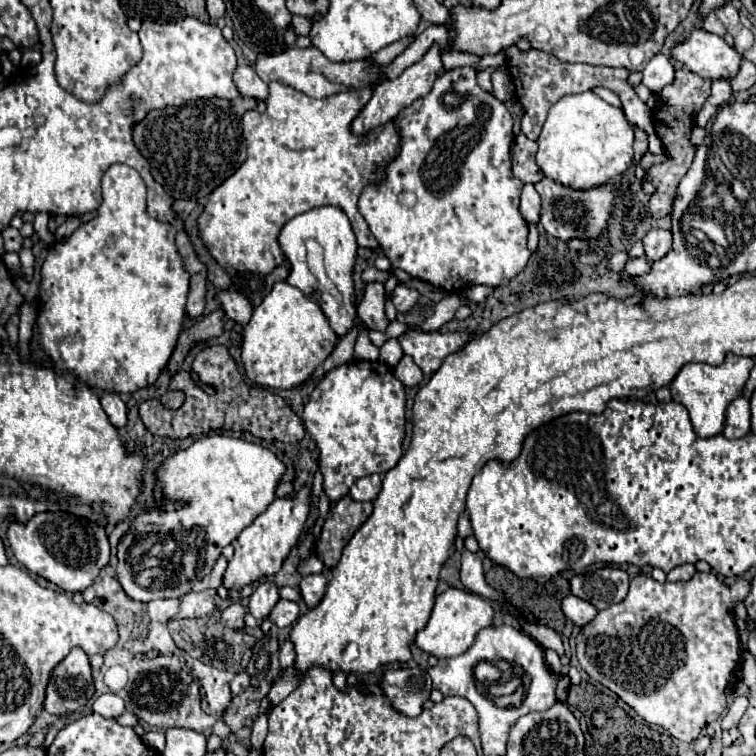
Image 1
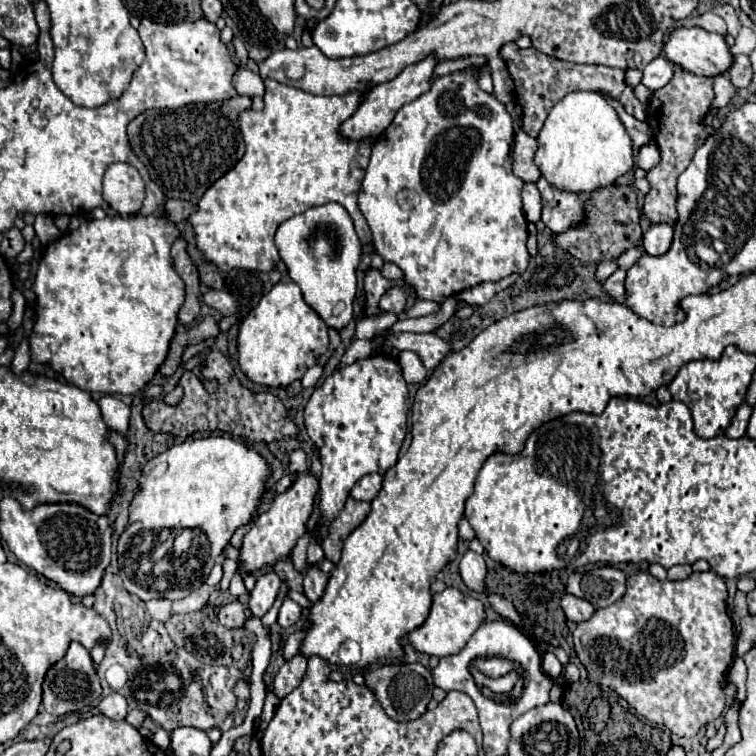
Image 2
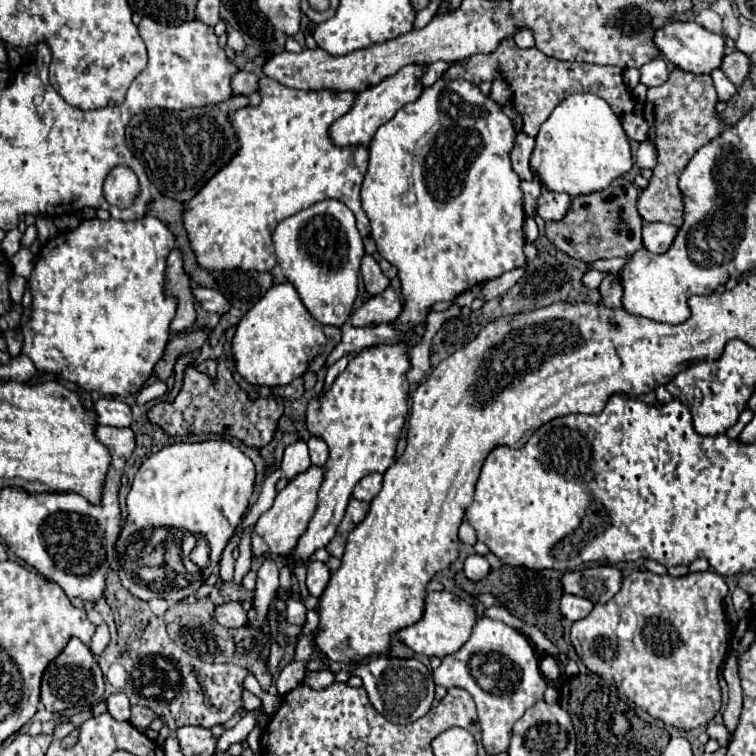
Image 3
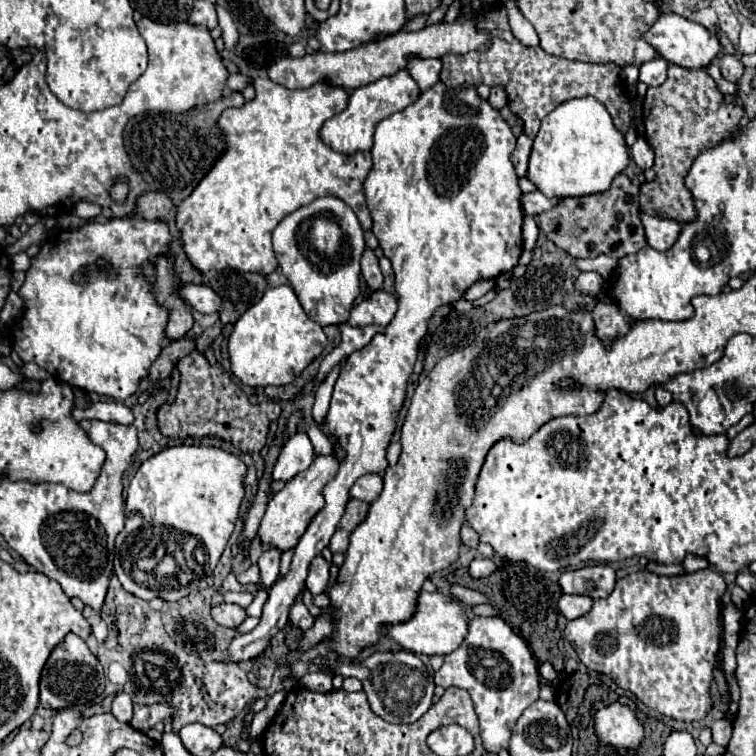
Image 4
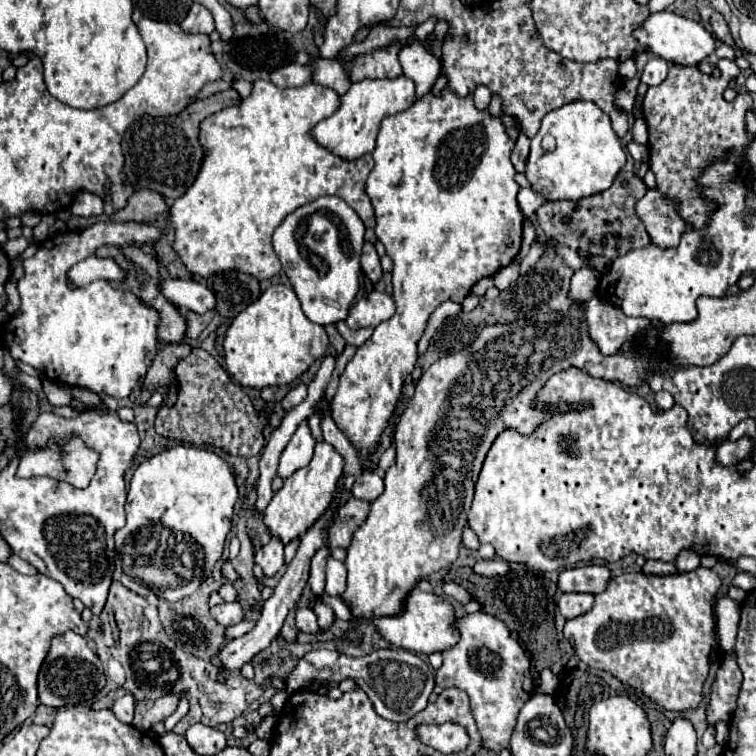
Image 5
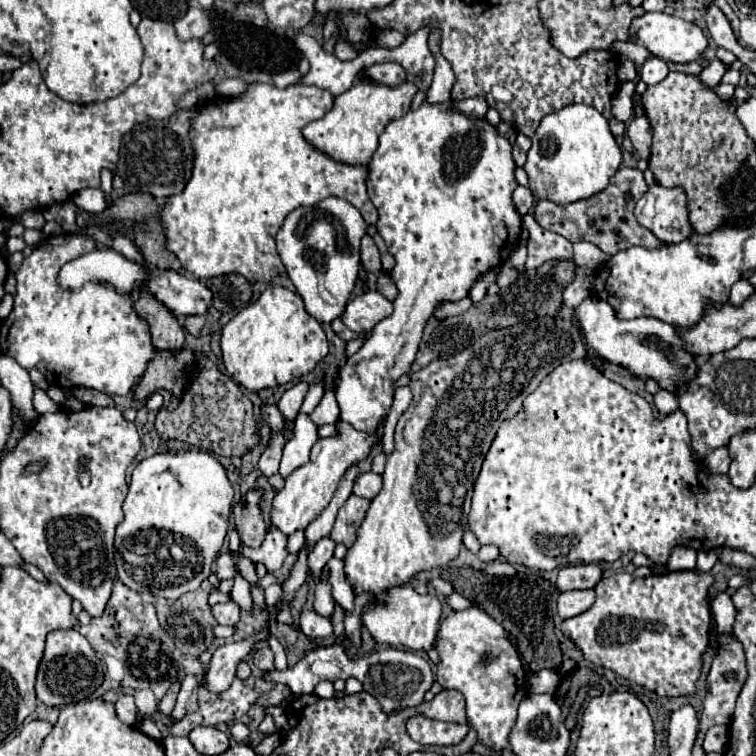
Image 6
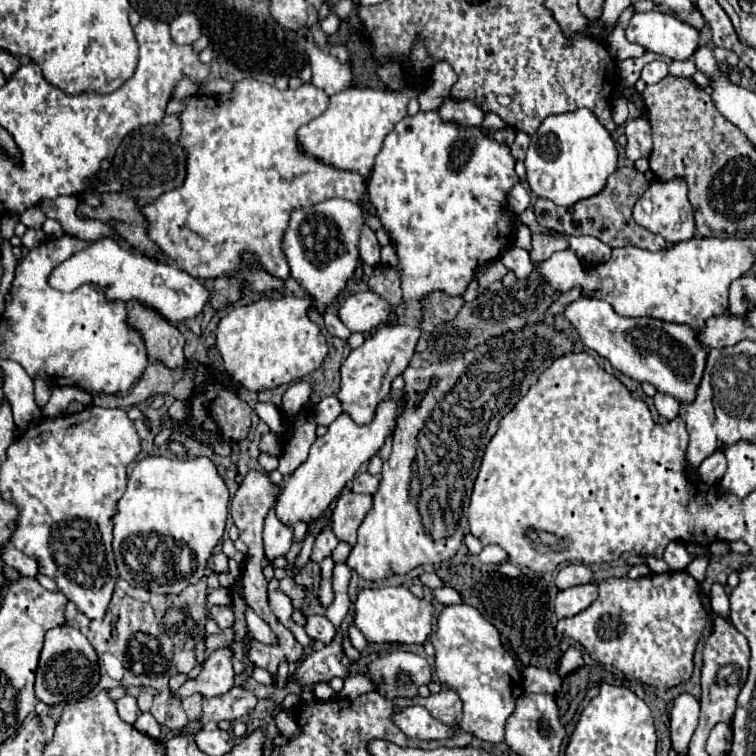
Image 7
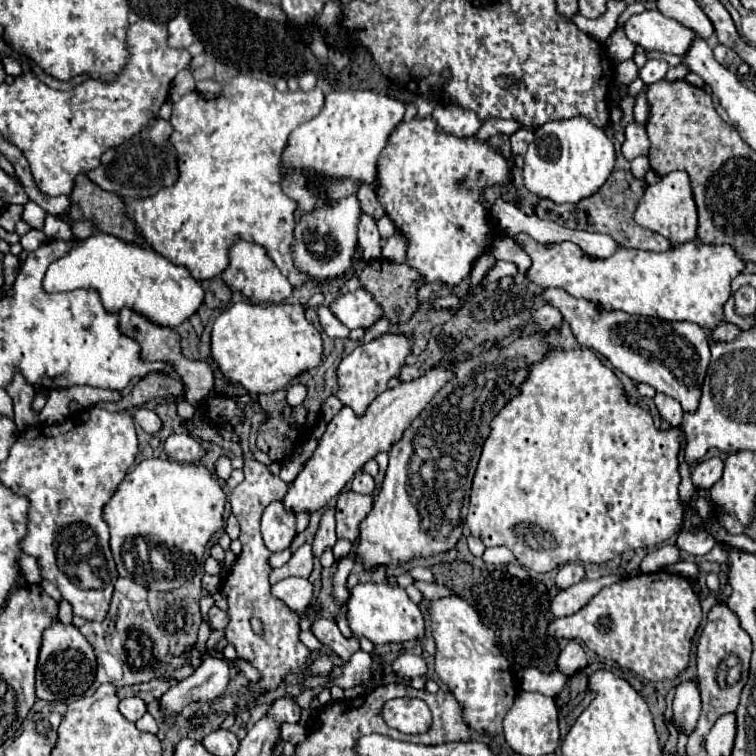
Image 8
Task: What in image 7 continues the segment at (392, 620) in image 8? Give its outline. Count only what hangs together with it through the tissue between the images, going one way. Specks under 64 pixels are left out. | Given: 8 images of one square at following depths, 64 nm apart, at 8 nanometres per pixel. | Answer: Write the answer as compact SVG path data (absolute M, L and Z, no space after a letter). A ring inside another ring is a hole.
M380 586L364 588L354 602L354 626L366 636L368 642L400 642L400 644L424 644L430 636L434 608L430 602L416 598L404 586Z

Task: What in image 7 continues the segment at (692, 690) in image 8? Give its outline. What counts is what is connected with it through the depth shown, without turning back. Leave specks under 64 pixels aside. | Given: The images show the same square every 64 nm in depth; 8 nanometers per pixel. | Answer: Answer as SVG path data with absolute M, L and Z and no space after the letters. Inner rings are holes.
M684 692L678 698L674 698L674 706L670 712L670 736L676 752L686 754L690 738L698 726L698 716L700 702L690 692Z

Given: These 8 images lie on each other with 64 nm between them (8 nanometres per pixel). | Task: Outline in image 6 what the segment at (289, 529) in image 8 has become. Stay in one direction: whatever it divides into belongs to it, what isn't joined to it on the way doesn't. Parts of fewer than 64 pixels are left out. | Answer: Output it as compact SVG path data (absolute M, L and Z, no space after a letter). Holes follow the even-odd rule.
M270 526L262 546L254 550L254 548L246 548L242 544L242 554L246 558L250 558L254 564L262 562L266 566L266 570L280 570L284 558L288 556L286 544L288 544L288 538L276 526Z

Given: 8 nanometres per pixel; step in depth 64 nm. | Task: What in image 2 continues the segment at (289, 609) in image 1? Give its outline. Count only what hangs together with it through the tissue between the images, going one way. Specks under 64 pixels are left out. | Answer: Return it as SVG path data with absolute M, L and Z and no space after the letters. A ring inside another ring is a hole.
M286 598L282 608L280 608L280 616L278 616L278 624L282 628L288 628L288 626L294 626L298 624L302 618L302 606L296 604L292 598Z

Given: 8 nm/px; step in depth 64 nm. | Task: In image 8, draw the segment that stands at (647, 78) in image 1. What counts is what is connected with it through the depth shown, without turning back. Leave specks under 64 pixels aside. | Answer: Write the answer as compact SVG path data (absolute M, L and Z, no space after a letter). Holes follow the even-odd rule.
M648 60L646 64L644 64L644 68L640 70L640 78L646 82L646 84L654 84L654 82L658 82L658 80L662 80L664 78L664 74L668 72L668 62L666 60Z

